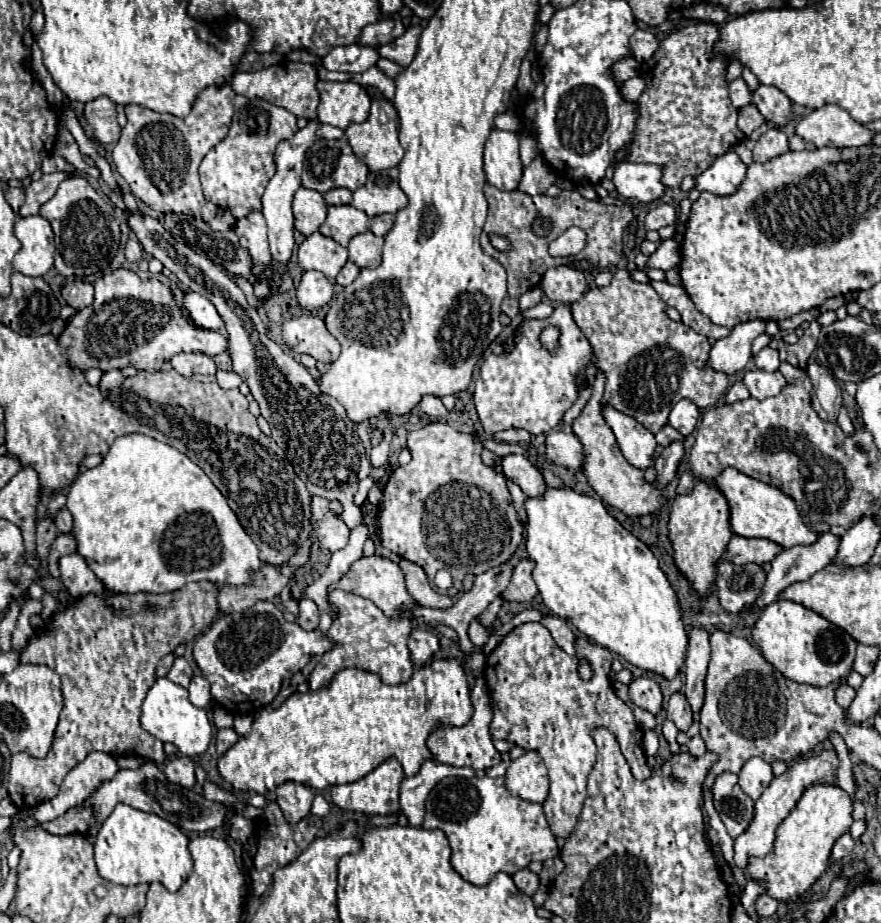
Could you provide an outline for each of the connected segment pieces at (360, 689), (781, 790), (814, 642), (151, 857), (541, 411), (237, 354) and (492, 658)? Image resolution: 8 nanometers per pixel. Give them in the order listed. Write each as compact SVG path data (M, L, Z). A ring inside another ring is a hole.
M436 660L428 666L416 668L414 676L400 686L386 686L372 672L346 668L334 676L328 690L316 690L308 694L294 692L280 708L266 706L252 722L248 736L242 736L220 760L218 774L232 784L234 790L266 794L276 790L282 782L300 782L314 790L326 790L336 784L348 784L364 778L378 768L384 760L396 758L406 776L414 776L422 762L432 758L426 748L428 734L444 724L462 726L470 720L470 688L466 672L458 660Z
M822 750L820 754L814 756L802 756L792 762L792 766L780 774L774 776L770 786L764 790L764 794L756 800L756 810L754 810L754 820L750 822L748 830L740 834L734 840L734 864L738 868L744 868L748 864L750 856L764 856L772 850L774 842L774 832L780 826L780 822L794 810L796 802L802 798L802 792L814 784L836 784L836 772L838 772L840 760L836 750Z
M776 600L760 612L752 628L752 640L758 646L762 658L782 672L782 676L810 686L828 686L840 678L846 678L852 668L858 644L842 628L830 624L810 608L790 600Z
M118 804L108 820L100 826L94 844L98 872L112 884L150 884L160 882L166 890L176 892L192 872L192 856L186 834L168 820Z
M568 304L556 306L554 314L544 320L524 320L516 348L508 354L486 354L480 366L474 404L486 434L506 428L524 428L538 436L554 428L562 420L564 412L578 400L580 390L576 388L576 376L588 364L590 356L590 344L576 326ZM546 326L560 330L558 350L553 354L546 352L538 340Z
M126 208L124 212L128 214L128 226L142 244L144 252L174 272L182 290L194 290L216 306L228 330L228 352L232 356L234 372L250 386L262 416L272 426L272 438L286 452L286 458L294 466L298 478L306 484L308 492L312 496L340 500L344 506L344 514L340 518L348 528L362 524L362 510L352 504L352 496L358 490L358 482L370 474L372 466L362 440L356 438L356 426L350 422L346 410L334 398L324 396L308 370L266 336L266 328L258 312L246 302L244 292L234 280L230 280L222 266L212 264L206 254L196 254L186 244L174 240L158 218L142 210L134 214Z
M538 622L516 626L500 640L494 652L486 656L484 678L494 712L490 736L520 748L538 750L544 758L550 772L550 794L542 806L554 836L568 838L582 812L586 780L596 760L596 744L590 736L592 728L604 726L616 736L634 778L644 780L652 774L642 750L642 728L632 710L614 694L610 684L610 664L610 650L588 638L576 640L576 656L566 654ZM582 660L596 670L590 680L582 680L578 674Z

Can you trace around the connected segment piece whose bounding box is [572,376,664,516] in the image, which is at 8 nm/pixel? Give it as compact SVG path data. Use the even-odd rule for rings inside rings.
M602 376L594 384L594 394L588 400L588 404L582 408L578 418L572 422L572 432L578 436L582 444L582 454L584 454L584 476L588 478L588 484L598 492L598 496L614 506L616 510L622 510L628 516L644 516L644 514L656 514L664 502L662 492L642 480L642 470L634 468L628 464L628 460L622 456L618 442L614 440L614 432L606 424L602 416Z

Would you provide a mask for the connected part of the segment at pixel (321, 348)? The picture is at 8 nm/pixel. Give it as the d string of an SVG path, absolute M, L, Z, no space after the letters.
M298 316L282 322L282 338L296 354L308 354L318 362L330 364L340 354L338 340L326 330L324 320L318 316Z

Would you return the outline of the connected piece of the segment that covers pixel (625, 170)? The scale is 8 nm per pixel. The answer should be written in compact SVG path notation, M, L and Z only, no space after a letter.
M620 162L614 170L612 182L620 196L626 200L650 203L664 194L664 184L660 182L662 170L656 164L634 164Z

